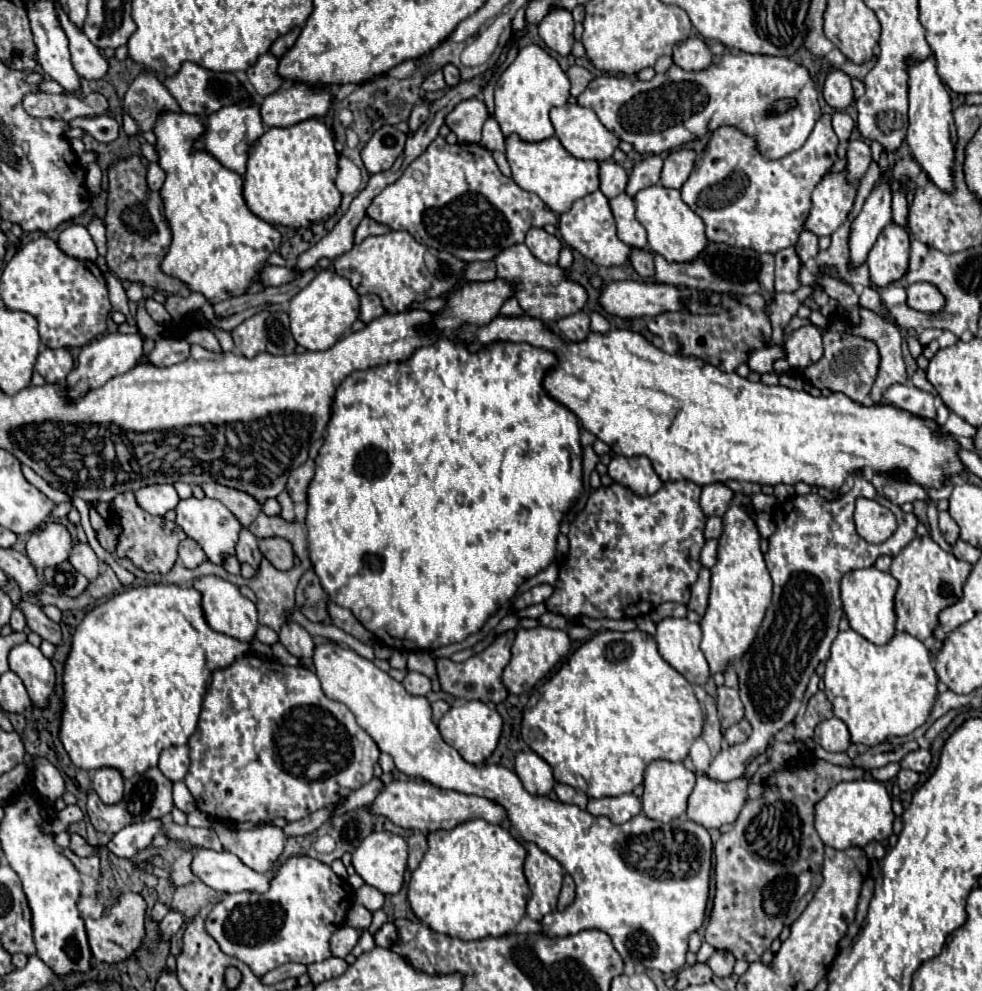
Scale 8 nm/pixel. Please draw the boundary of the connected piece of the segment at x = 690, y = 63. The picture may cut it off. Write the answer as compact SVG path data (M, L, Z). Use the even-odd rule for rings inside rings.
M687 38L673 48L673 62L683 70L703 70L711 64L711 52L701 38Z

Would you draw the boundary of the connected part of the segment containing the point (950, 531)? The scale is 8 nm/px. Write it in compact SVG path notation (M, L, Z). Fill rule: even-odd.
M939 512L939 530L949 544L953 544L959 538L959 526L947 512Z

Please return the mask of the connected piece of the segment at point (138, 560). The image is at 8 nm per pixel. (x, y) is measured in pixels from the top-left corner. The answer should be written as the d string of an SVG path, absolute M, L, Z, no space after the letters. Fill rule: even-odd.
M133 492L119 494L113 500L113 508L115 508L115 514L111 516L111 522L121 528L121 534L117 538L117 556L129 558L143 572L167 574L177 562L177 548L187 538L185 532L175 522L167 522L161 516L145 514L145 510L137 506Z

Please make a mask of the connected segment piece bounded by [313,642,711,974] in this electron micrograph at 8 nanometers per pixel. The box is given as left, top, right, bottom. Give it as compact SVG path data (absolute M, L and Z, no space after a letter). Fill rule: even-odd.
M329 642L315 646L315 668L321 680L323 692L327 698L343 702L357 718L357 724L375 740L381 752L391 754L395 766L407 776L419 776L431 782L437 788L463 792L467 796L481 796L505 808L509 826L525 842L537 844L541 850L551 854L575 880L577 896L575 902L563 910L553 912L543 918L545 932L549 936L567 936L581 930L603 930L611 936L613 946L625 962L641 964L645 968L657 968L663 974L675 974L685 966L687 938L691 932L699 930L705 918L707 898L709 898L709 872L711 872L711 836L709 832L691 820L673 820L659 822L639 814L625 824L613 824L605 816L591 816L587 810L581 810L573 804L551 800L547 796L529 794L515 772L507 770L501 764L469 764L461 754L451 748L437 730L433 722L431 704L425 696L409 694L401 682L393 680L387 672L379 670L371 660L361 658L351 648L333 646ZM647 938L651 940L651 956L647 954Z

